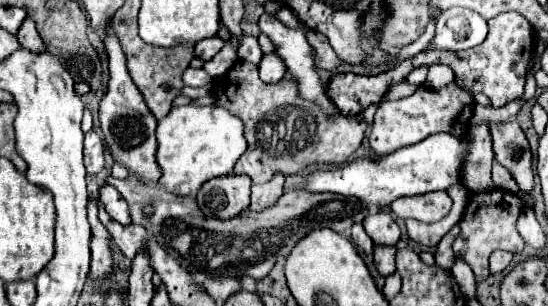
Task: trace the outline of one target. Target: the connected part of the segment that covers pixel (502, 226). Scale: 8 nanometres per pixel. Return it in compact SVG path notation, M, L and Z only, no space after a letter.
M492 189L492 191L470 195L470 203L460 221L462 231L454 241L454 253L456 253L456 257L464 259L472 267L472 271L476 275L476 283L488 279L488 275L490 275L488 257L492 251L504 249L504 251L520 253L524 249L524 241L522 241L520 233L516 231L516 219L520 215L520 211L522 211L522 201L514 193L508 193L502 189Z

